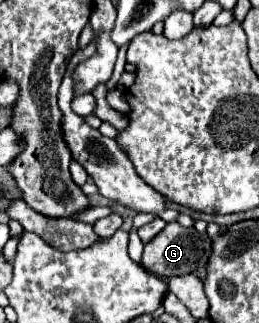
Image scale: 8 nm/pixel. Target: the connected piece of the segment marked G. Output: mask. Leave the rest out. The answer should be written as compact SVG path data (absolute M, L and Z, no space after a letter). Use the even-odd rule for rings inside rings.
M177 221L167 223L163 233L159 233L155 239L151 239L145 249L143 249L143 259L141 265L147 267L149 271L157 273L157 275L185 275L185 273L193 273L195 271L195 261L197 261L197 269L207 265L207 259L211 255L211 239L205 233L199 233L197 229L187 229L183 225L179 225Z

